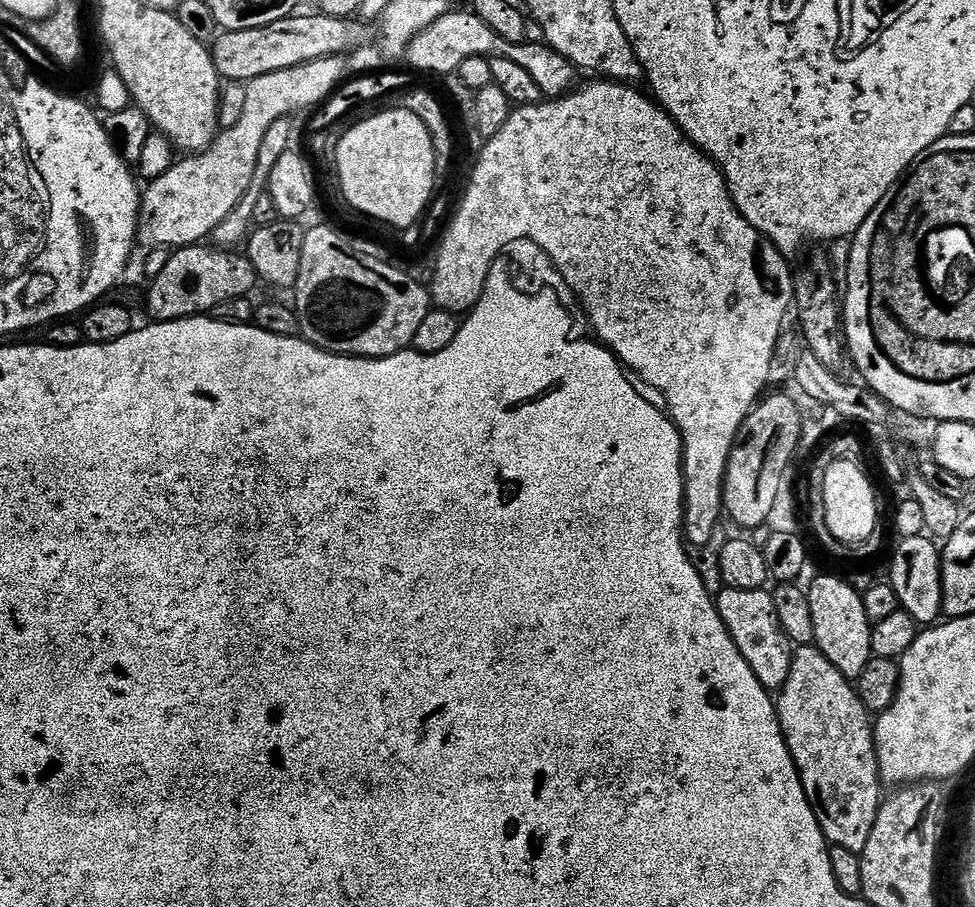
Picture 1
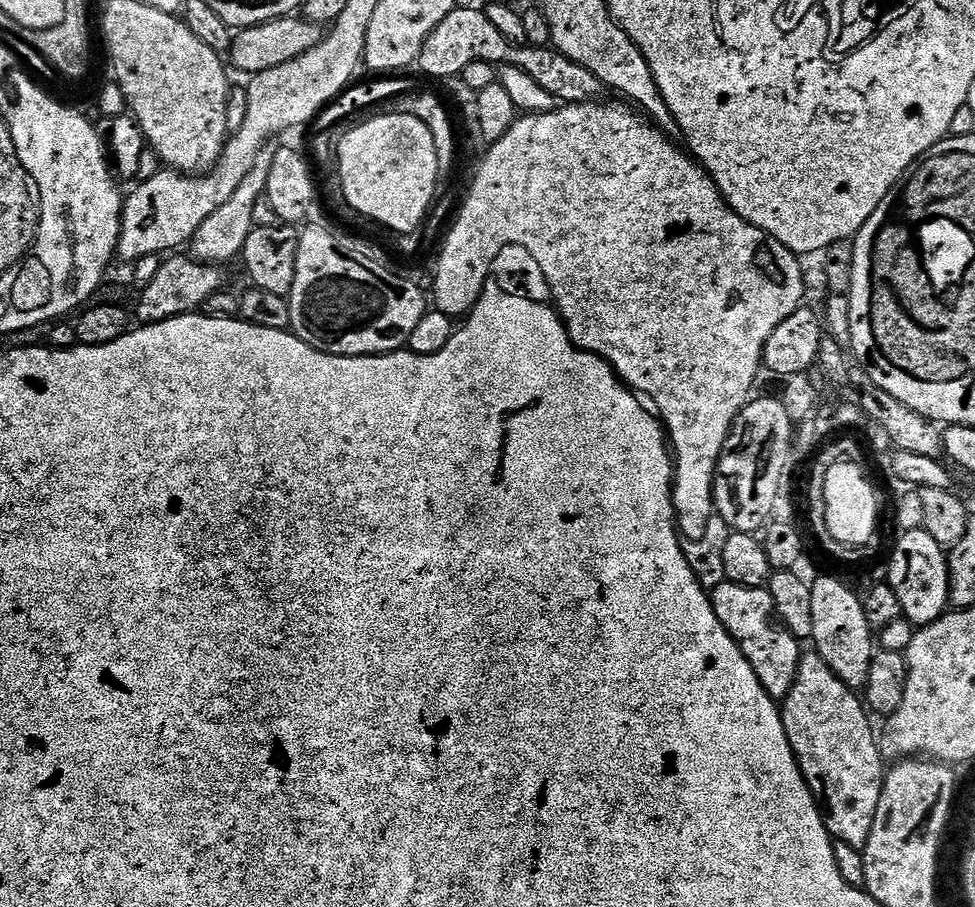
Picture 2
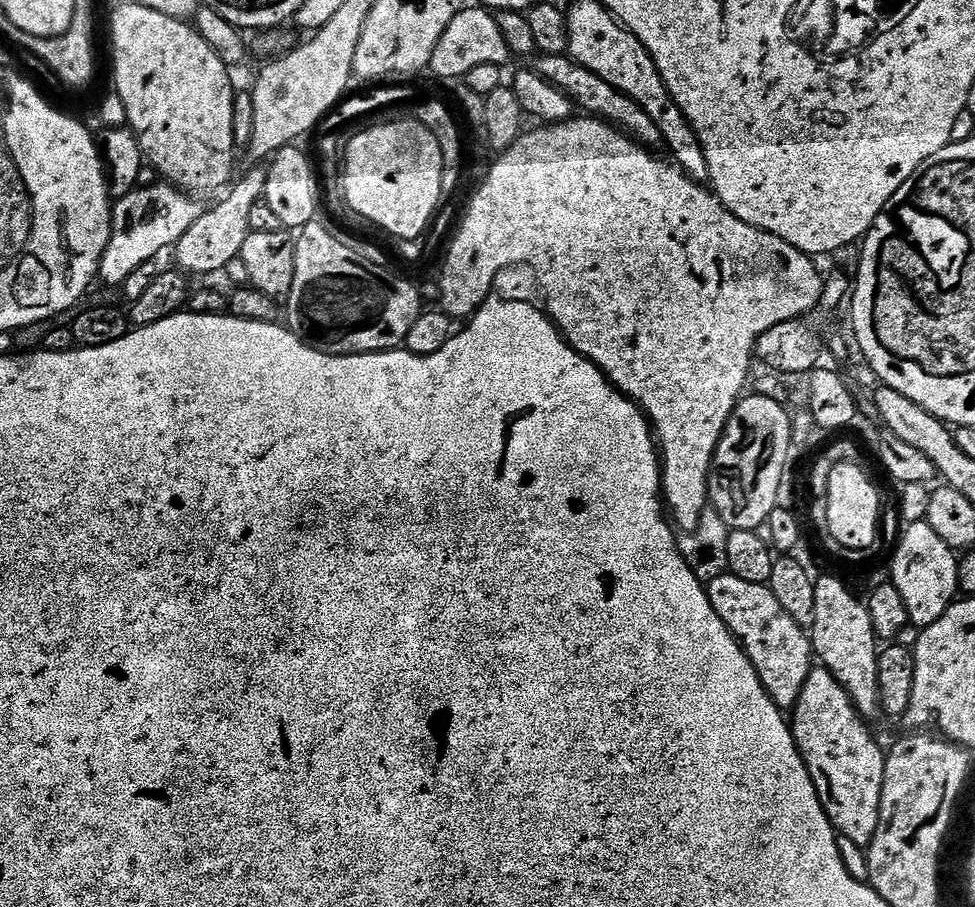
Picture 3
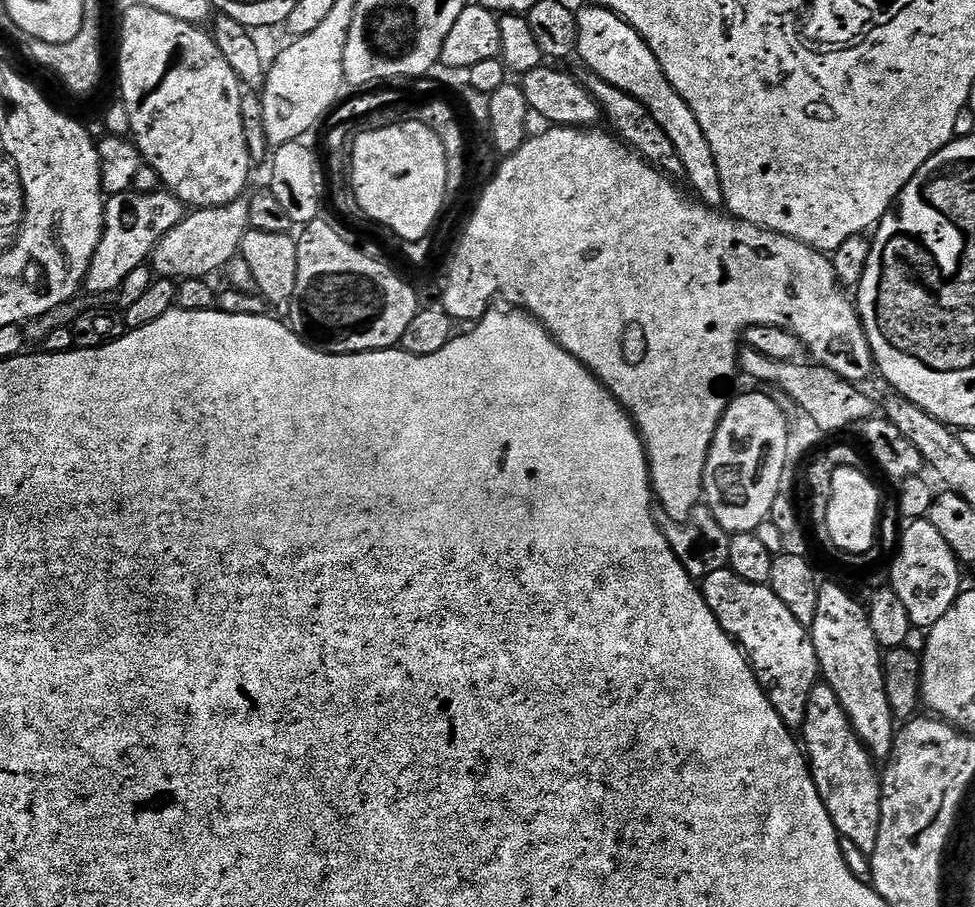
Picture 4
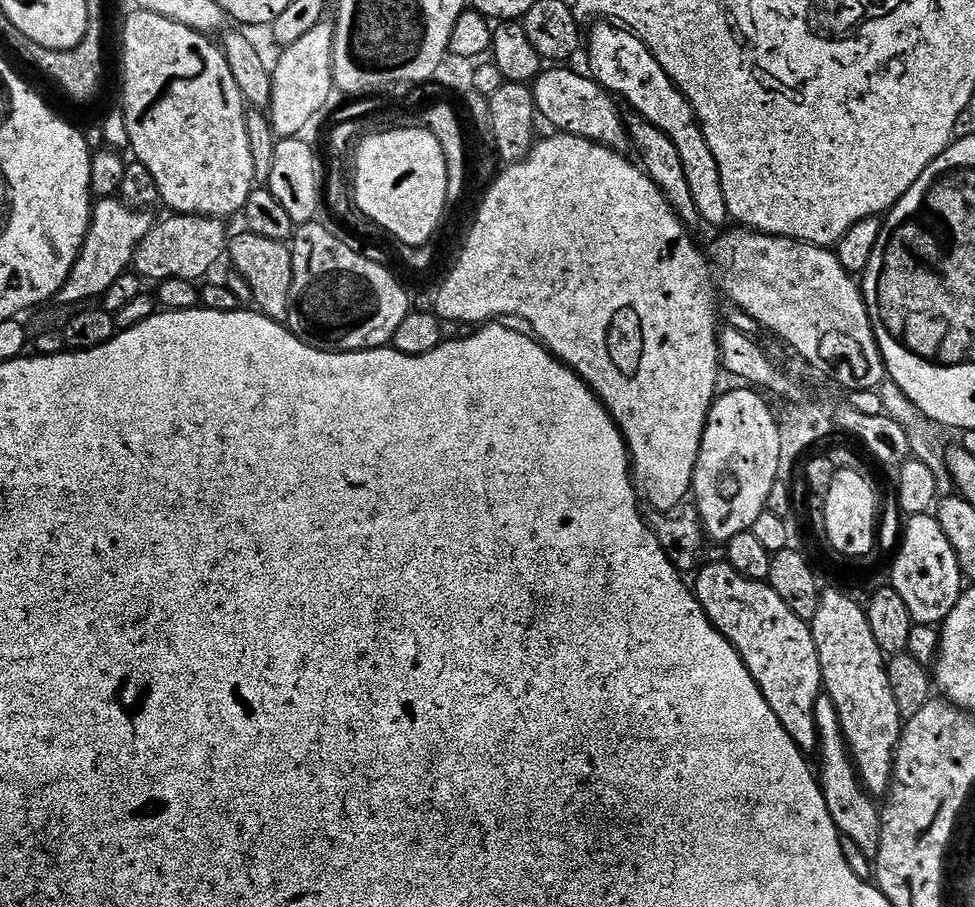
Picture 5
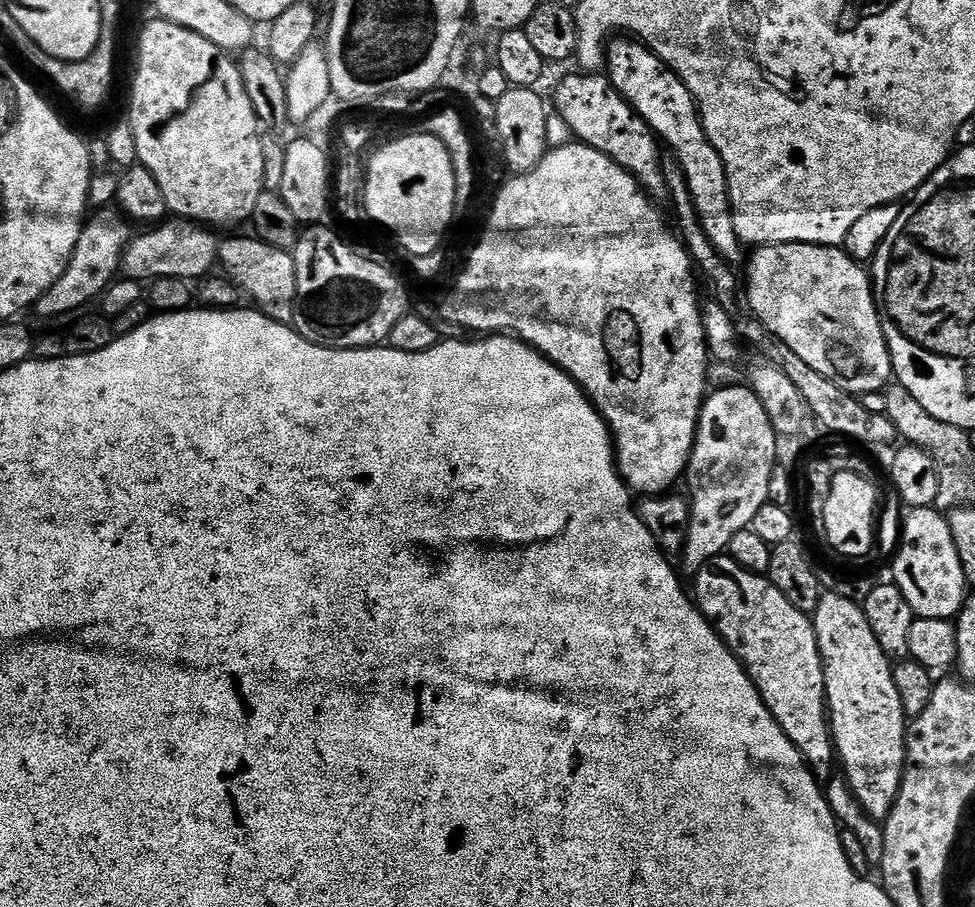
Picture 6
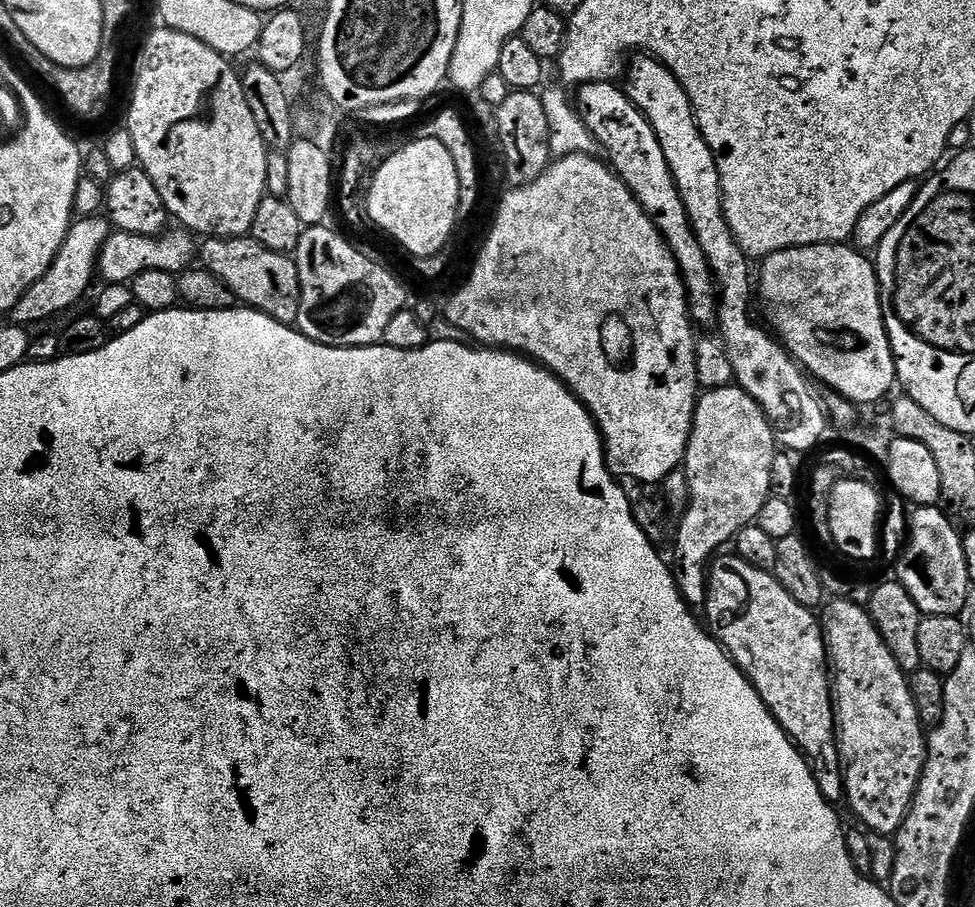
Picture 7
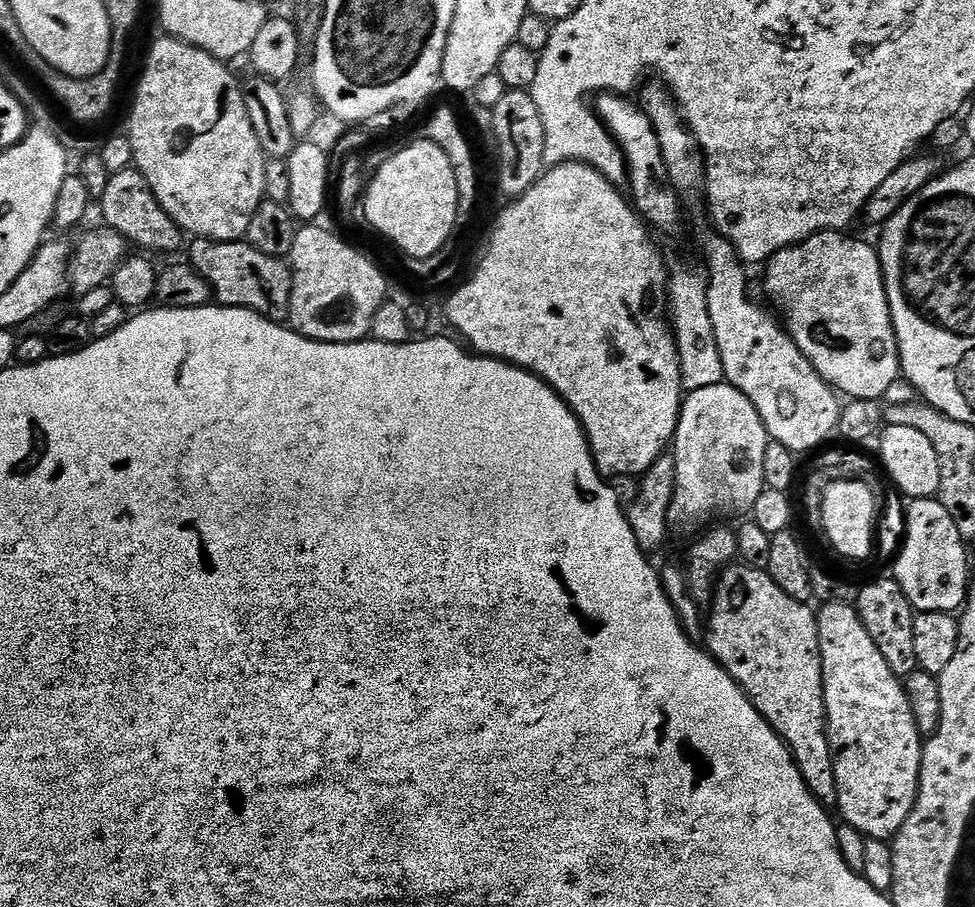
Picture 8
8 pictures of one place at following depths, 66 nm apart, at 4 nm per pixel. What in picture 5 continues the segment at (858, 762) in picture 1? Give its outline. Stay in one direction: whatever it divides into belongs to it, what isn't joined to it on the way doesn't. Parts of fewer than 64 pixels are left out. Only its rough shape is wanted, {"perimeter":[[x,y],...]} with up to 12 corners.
{"perimeter":[[827,694],[814,706],[820,789],[837,830],[868,862],[882,812],[856,774]]}

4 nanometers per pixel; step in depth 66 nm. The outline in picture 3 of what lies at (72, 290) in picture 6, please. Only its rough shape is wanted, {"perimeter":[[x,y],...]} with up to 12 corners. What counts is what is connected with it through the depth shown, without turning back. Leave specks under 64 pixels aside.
{"perimeter":[[167,182],[112,205],[99,279],[124,284],[202,213]]}

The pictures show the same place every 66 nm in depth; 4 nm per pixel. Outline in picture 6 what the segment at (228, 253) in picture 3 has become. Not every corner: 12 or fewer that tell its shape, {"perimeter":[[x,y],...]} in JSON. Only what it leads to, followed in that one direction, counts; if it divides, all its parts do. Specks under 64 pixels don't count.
{"perimeter":[[183,218],[133,235],[121,273],[193,281],[219,255],[217,237]]}

